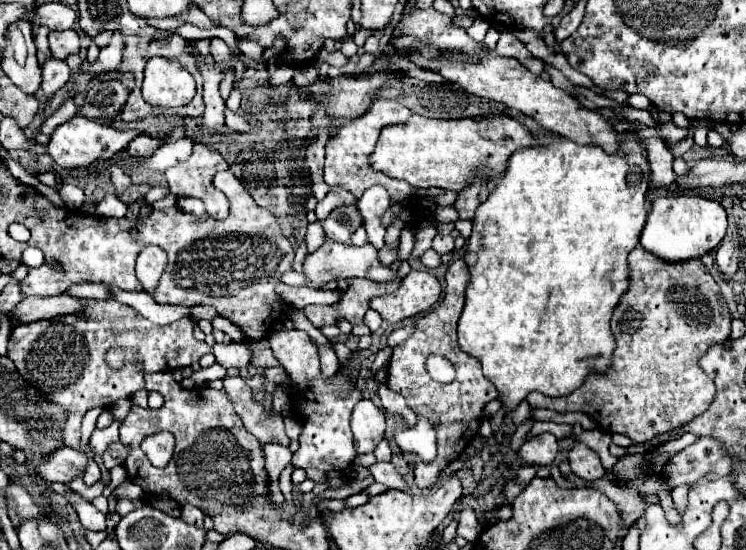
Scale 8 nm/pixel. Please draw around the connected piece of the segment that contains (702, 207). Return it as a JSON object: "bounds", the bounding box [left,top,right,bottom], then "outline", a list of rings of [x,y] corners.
{"bounds":[641,196,727,262],"outline":[[[667,196],[657,198],[647,216],[647,224],[641,234],[643,250],[663,258],[665,262],[687,262],[701,258],[717,248],[727,230],[725,208],[717,200],[697,196]]]}

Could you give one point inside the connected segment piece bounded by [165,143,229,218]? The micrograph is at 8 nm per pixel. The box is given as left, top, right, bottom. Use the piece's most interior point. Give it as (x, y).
(194, 177)

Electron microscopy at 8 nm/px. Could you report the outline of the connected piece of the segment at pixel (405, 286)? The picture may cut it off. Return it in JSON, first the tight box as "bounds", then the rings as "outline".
{"bounds":[371,270,441,324],"outline":[[[411,270],[403,278],[401,288],[397,292],[373,298],[371,308],[377,310],[383,320],[395,324],[429,310],[439,298],[441,298],[439,280],[431,272]]]}

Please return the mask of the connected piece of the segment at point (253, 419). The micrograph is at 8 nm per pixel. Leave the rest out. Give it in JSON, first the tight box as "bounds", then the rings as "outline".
{"bounds":[223,376,289,446],"outline":[[[241,376],[223,378],[227,396],[235,404],[237,414],[241,416],[247,430],[257,436],[263,444],[281,444],[289,446],[289,436],[285,434],[283,416],[273,408],[265,408],[261,402],[253,398],[251,388],[245,384]]]}

